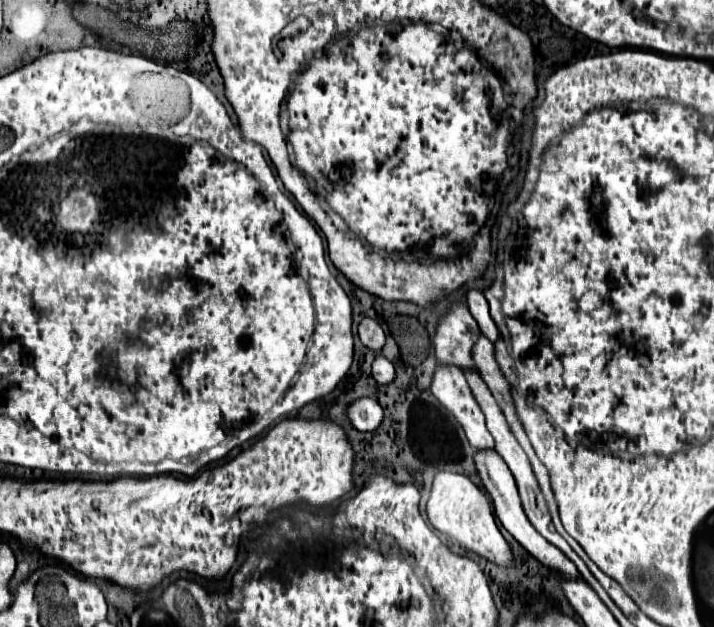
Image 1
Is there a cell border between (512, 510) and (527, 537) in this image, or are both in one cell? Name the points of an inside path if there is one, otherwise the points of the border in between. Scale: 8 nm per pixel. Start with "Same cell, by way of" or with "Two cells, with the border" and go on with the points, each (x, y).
Same cell, by way of (518, 524)

